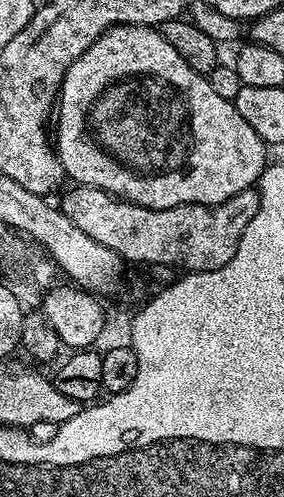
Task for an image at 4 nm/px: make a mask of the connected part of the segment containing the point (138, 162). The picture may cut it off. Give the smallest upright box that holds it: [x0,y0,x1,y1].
[55,23,267,209]

